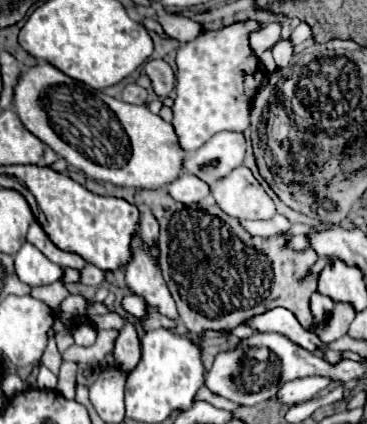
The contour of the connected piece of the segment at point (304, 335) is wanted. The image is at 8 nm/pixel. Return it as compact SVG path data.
M271 308L263 314L257 314L257 316L251 316L247 322L247 326L259 330L259 332L279 332L283 336L287 336L289 340L293 340L295 344L303 346L305 350L309 352L315 352L317 348L321 348L321 340L317 334L313 334L311 330L305 330L295 314L287 308Z

